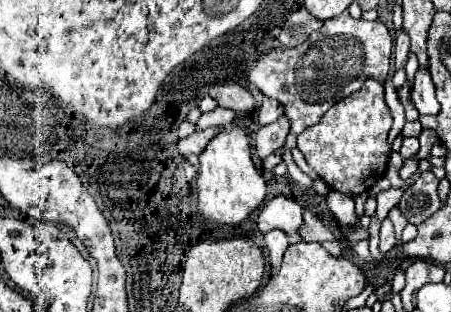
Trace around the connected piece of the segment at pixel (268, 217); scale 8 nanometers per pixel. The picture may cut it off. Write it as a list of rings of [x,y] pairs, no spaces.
[[[277,195],[261,207],[257,227],[261,233],[279,229],[289,237],[297,237],[303,227],[303,207],[285,195]]]

